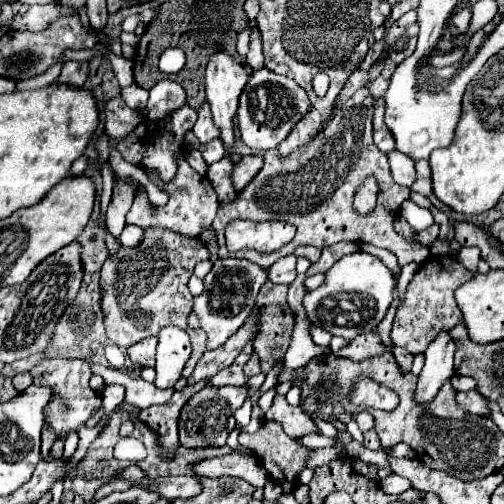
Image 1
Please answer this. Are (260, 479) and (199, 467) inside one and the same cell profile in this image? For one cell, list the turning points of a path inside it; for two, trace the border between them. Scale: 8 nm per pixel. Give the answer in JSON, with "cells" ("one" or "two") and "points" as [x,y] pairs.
{"cells":"one","points":[[258,477]]}

